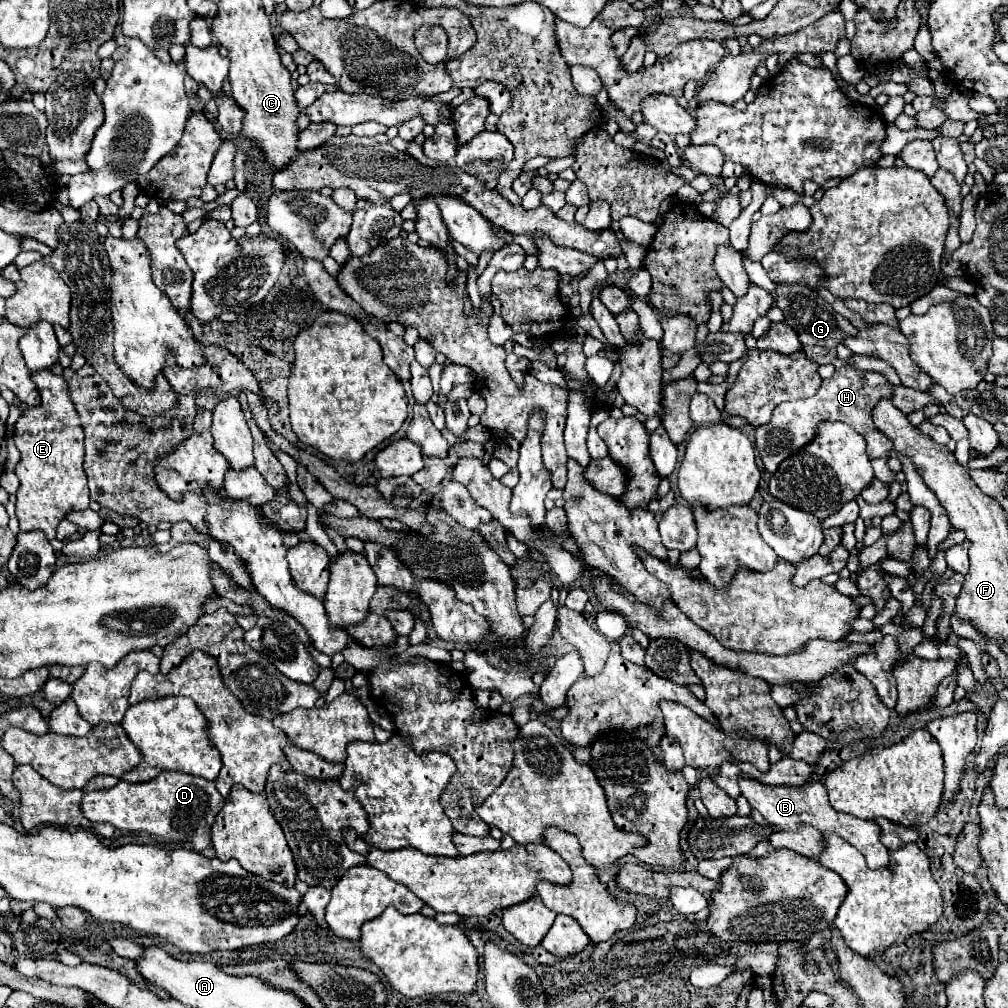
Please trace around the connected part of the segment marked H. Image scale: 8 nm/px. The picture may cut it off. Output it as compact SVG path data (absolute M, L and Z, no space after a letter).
M852 365L838 369L830 379L822 381L820 391L810 399L798 399L782 403L774 409L772 419L756 427L756 449L768 473L774 473L778 465L792 453L800 451L816 437L816 427L824 421L842 421L852 425L868 441L868 457L886 457L892 449L892 441L878 431L872 421L872 409L880 399L892 399L892 383L876 371L860 371Z

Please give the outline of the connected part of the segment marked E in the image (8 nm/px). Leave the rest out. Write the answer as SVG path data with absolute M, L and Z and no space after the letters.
M50 371L32 373L32 381L38 385L42 403L38 407L26 407L22 417L14 425L14 441L20 451L20 461L14 469L20 487L16 493L16 515L20 521L20 531L44 531L48 539L56 539L58 523L70 513L78 509L86 509L90 503L86 475L84 475L84 429L80 427L80 419L76 415L74 403L68 395L68 383L62 377L56 377Z

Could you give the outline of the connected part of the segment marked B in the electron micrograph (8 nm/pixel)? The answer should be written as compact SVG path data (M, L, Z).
M740 779L740 791L748 799L752 809L756 809L774 829L796 831L802 823L806 823L822 833L838 835L850 845L854 845L866 857L866 863L870 869L884 869L890 863L888 849L880 841L878 823L876 821L868 823L866 819L862 821L852 815L840 815L838 811L834 811L832 805L828 803L826 787L820 781L808 781L804 787L772 787L772 785L762 785L758 781L752 781L752 779Z

